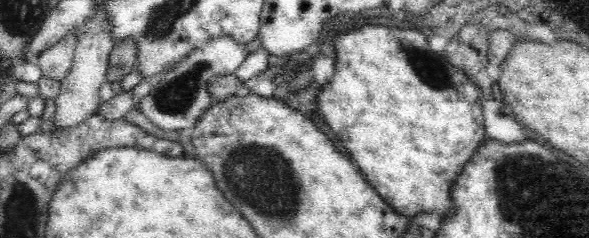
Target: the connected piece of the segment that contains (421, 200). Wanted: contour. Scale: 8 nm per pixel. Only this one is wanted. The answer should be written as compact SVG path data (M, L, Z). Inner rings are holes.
M365 25L361 29L355 29L355 31L349 31L345 35L339 35L335 39L335 49L337 49L335 75L333 75L333 81L325 89L321 89L321 93L317 95L317 105L319 105L320 114L327 121L327 125L341 137L343 147L347 147L349 153L351 153L351 157L357 161L357 165L359 165L363 177L367 179L367 183L379 193L379 197L385 203L391 205L393 211L408 218L423 215L423 213L436 213L441 217L449 210L454 210L456 207L452 203L450 185L453 180L456 180L457 171L460 172L465 167L465 163L470 162L473 155L477 154L477 147L481 147L481 144L485 143L485 139L488 139L486 137L483 104L481 104L483 97L481 96L481 92L478 92L480 87L475 85L464 70L453 66L443 53L439 54L430 50L426 36L423 33L419 33L418 30L401 31L401 29L381 27L381 25L373 25L373 27Z

